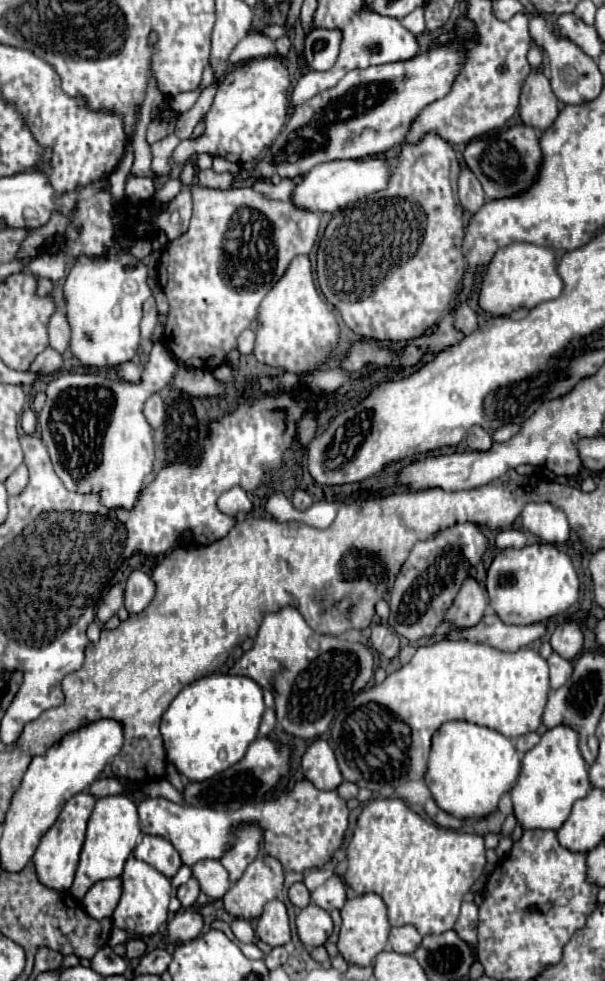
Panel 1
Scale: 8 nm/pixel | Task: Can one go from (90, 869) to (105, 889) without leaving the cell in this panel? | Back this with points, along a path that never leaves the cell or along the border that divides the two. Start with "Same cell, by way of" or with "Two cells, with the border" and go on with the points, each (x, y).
Two cells, with the border (81, 903), (86, 892), (96, 882), (120, 877)

